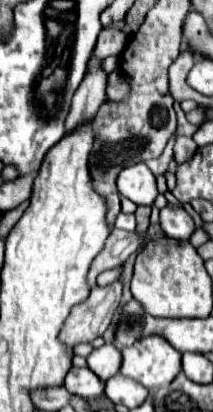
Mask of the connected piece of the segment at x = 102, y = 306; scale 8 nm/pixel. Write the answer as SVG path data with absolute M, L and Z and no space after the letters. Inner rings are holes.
M121 280L105 288L95 286L89 298L73 308L59 336L59 340L67 346L71 358L73 358L73 348L77 344L87 344L93 342L97 336L103 336L115 312L119 310L119 300L121 300Z

